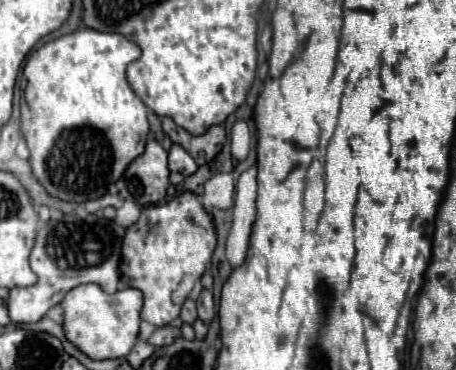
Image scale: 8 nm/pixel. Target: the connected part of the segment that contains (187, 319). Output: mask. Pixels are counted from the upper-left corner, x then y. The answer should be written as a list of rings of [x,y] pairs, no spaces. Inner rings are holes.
[[[187,299],[183,303],[183,309],[181,309],[181,321],[183,323],[193,323],[197,319],[197,309],[195,309],[195,301],[193,299]]]

